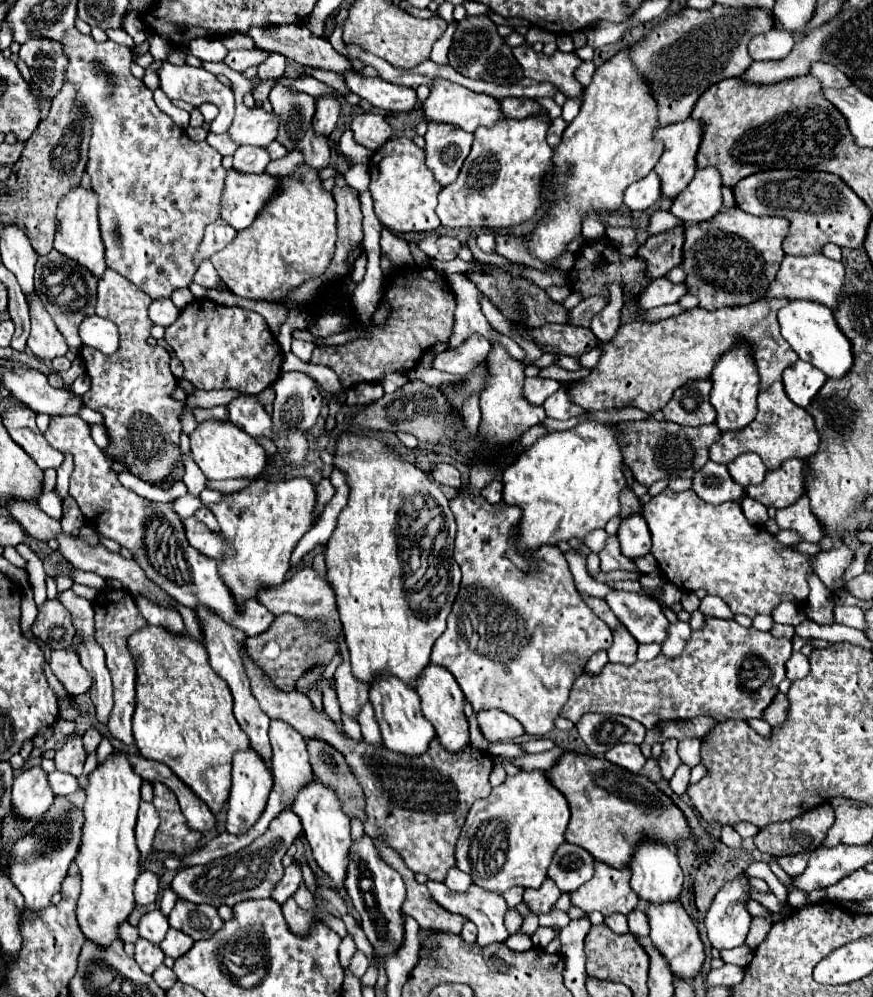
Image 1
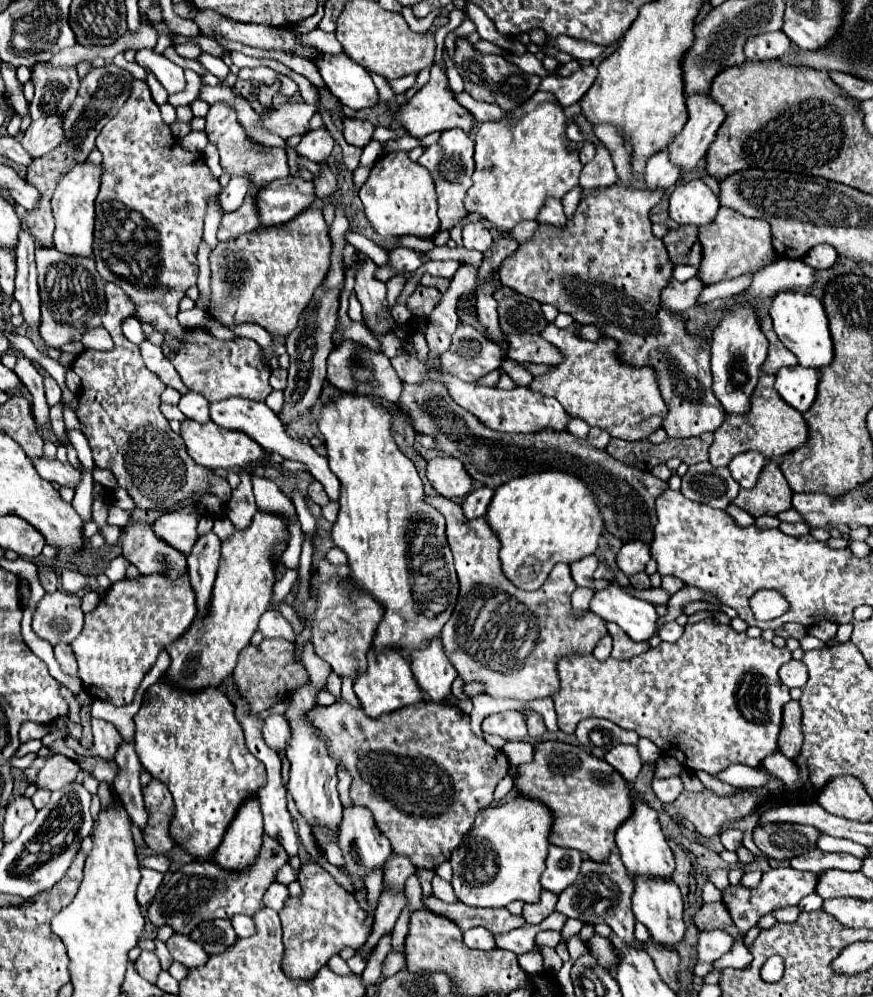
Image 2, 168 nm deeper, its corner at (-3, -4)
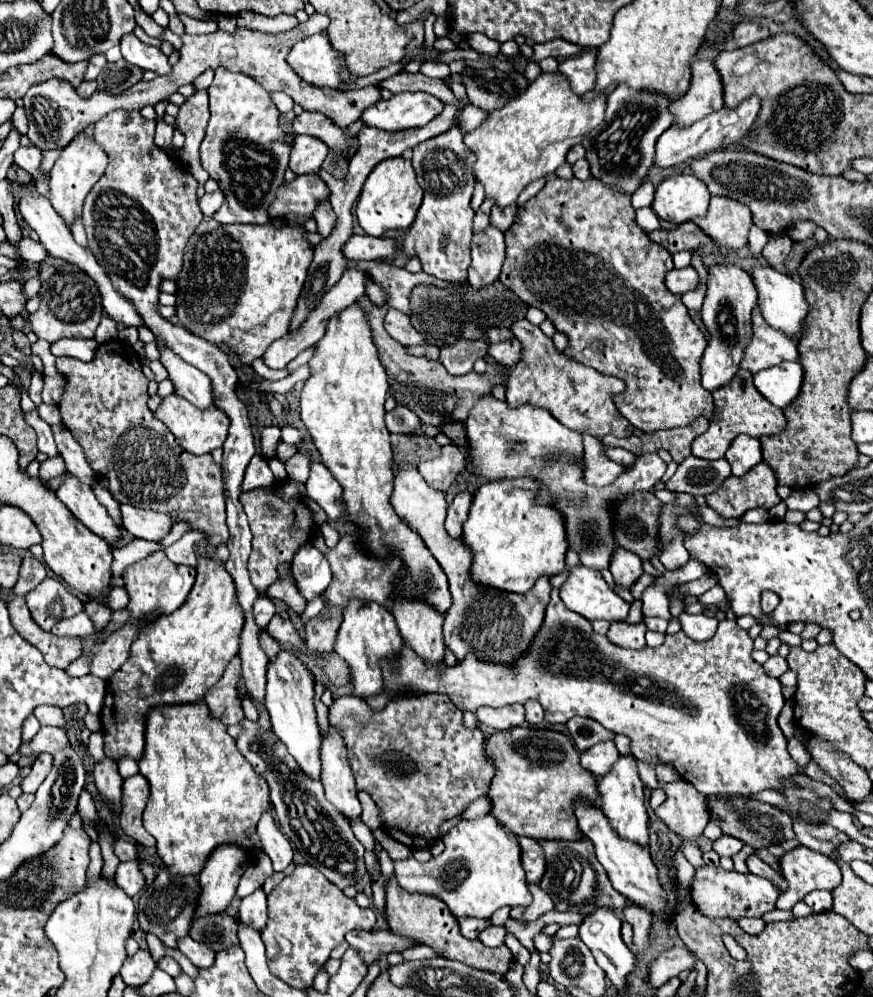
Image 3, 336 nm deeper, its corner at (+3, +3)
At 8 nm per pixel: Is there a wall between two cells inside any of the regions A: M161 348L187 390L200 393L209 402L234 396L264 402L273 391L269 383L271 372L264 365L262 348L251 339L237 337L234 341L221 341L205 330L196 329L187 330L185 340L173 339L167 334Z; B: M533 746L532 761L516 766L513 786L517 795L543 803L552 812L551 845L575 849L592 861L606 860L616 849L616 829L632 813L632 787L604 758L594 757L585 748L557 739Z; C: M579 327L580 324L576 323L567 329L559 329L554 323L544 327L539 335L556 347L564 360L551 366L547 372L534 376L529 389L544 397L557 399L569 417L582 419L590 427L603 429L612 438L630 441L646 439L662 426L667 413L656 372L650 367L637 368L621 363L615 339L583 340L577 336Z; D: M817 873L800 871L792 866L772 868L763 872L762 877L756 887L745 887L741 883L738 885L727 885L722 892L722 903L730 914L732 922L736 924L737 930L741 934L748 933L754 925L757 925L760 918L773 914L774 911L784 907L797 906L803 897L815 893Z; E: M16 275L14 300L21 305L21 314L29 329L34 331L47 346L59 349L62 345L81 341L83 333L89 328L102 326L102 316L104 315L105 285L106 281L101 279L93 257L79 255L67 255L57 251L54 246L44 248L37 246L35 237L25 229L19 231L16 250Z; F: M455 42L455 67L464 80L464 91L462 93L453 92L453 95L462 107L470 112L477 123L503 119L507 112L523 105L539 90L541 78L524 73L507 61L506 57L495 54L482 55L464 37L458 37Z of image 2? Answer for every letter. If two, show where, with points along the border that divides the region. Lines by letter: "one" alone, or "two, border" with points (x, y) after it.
A: one
B: one
C: one
D: one
E: two, border (37, 246), (34, 249), (34, 259), (40, 312), (35, 332)
F: two, border (463, 91), (469, 93), (477, 100), (495, 103), (506, 112)

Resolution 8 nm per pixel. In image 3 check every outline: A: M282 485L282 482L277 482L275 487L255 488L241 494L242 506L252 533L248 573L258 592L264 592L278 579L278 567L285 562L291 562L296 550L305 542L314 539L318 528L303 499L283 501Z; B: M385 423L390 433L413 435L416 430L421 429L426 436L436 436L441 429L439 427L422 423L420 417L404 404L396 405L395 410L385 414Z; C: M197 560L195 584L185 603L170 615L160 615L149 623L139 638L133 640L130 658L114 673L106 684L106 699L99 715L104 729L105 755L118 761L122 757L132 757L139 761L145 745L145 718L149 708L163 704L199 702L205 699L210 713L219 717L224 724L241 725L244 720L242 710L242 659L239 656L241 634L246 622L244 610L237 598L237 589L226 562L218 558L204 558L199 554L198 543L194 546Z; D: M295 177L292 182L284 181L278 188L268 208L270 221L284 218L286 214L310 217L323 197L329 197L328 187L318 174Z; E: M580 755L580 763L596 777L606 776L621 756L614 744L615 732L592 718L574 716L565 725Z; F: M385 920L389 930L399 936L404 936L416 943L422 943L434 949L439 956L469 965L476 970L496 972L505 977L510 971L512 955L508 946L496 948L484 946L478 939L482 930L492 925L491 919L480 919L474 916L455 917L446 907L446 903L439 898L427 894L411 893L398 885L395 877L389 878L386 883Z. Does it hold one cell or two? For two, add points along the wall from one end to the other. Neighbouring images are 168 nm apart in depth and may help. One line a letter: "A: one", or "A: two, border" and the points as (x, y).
A: one
B: one
C: two, border (238, 655), (235, 655), (229, 661), (223, 674), (205, 692), (205, 698)
D: one
E: two, border (612, 740), (600, 741), (581, 753)
F: two, border (457, 918), (459, 931), (469, 939), (476, 939)

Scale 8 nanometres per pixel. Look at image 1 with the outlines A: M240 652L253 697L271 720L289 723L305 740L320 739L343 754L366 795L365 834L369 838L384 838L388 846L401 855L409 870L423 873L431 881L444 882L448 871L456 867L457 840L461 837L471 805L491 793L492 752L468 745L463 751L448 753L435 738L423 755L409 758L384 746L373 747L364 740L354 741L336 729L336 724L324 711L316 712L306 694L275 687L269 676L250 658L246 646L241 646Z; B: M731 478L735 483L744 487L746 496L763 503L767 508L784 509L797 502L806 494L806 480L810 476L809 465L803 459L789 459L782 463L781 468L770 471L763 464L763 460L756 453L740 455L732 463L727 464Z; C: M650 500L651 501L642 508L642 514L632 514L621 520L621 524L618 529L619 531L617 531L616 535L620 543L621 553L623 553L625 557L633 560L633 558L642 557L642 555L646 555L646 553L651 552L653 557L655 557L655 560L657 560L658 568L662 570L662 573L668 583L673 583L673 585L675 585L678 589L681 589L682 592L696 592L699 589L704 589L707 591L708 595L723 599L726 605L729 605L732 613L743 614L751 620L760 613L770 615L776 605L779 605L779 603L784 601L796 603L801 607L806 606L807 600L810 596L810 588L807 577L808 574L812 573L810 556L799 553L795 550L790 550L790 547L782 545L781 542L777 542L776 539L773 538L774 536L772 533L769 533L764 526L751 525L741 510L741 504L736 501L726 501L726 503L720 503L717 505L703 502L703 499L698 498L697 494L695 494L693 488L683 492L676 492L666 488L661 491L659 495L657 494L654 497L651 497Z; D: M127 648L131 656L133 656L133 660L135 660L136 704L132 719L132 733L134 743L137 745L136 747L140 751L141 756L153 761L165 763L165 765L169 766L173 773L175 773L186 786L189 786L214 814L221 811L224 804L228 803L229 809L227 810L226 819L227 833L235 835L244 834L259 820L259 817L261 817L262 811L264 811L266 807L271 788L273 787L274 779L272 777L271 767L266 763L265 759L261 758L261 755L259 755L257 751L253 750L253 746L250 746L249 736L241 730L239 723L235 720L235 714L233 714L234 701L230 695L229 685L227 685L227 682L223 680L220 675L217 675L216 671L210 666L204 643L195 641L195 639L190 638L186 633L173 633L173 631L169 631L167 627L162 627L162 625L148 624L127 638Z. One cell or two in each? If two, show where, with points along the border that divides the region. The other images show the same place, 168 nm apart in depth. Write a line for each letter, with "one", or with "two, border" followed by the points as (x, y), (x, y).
A: one
B: two, border (768, 470), (760, 482), (756, 484), (751, 483), (744, 488)
C: two, border (641, 514), (645, 517), (645, 522), (651, 536), (650, 551)
D: two, border (249, 746), (239, 749), (232, 756), (231, 786), (227, 802)

